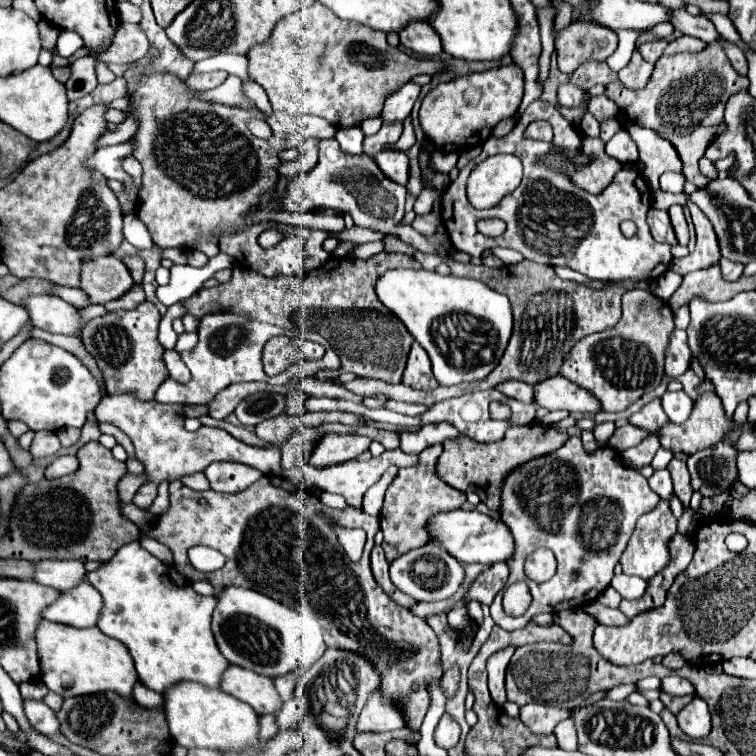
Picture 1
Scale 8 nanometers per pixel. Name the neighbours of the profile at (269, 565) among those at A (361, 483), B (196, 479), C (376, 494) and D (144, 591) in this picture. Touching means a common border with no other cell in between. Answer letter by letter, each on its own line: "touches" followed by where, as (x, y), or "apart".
A: touches (298, 484)
B: touches (190, 487)
C: touches (369, 514)
D: touches (181, 574)

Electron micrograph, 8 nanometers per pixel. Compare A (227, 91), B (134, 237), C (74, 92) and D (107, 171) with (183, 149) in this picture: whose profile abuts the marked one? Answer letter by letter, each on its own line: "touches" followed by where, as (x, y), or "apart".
A: touches (223, 103)
B: touches (147, 229)
C: apart
D: touches (130, 147)

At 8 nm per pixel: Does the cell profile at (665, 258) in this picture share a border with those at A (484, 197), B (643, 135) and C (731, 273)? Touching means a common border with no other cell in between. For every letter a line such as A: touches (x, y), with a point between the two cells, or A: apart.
A: touches (504, 195)
B: touches (646, 182)
C: apart

